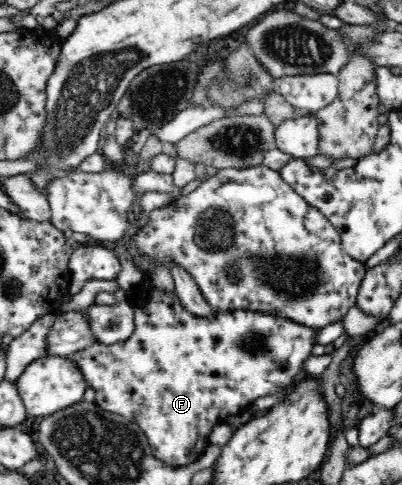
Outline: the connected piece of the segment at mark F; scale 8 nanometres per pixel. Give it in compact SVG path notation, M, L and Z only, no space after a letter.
M145 276L141 285L135 284L125 292L131 293L123 295L123 300L127 300L131 304L131 308L135 311L135 329L133 329L133 335L125 341L117 341L111 345L103 344L98 340L89 345L87 349L81 349L73 355L67 355L67 358L71 358L71 361L75 362L75 365L79 366L85 380L87 380L88 387L92 387L96 391L95 402L101 409L121 415L127 419L136 423L147 436L150 443L153 455L157 459L165 462L169 466L173 467L185 467L188 463L195 463L206 450L208 446L207 437L213 427L219 427L219 424L227 424L230 422L234 415L249 414L252 415L256 411L255 400L259 397L265 397L265 395L273 395L273 393L286 392L289 387L293 387L295 383L301 381L306 375L302 371L302 363L309 357L312 347L317 344L314 343L315 334L319 333L319 330L312 327L305 327L304 325L291 322L281 318L279 316L271 315L269 312L253 312L247 311L247 309L234 310L229 312L215 312L212 317L209 318L197 318L191 314L191 312L185 311L185 308L181 305L179 299L177 299L176 292L169 294L163 290L157 290L155 287L151 287L148 283L150 281L149 276Z

